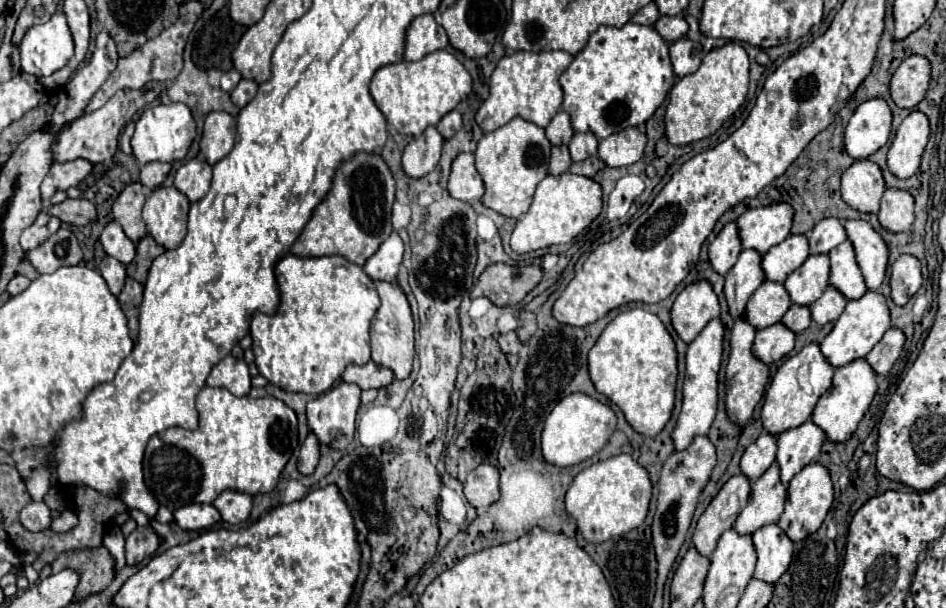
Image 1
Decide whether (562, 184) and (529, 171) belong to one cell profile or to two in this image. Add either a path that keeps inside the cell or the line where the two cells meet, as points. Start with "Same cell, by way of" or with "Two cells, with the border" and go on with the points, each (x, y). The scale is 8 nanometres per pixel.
Two cells, with the border (514, 221), (527, 213), (532, 205), (537, 185), (548, 174)

